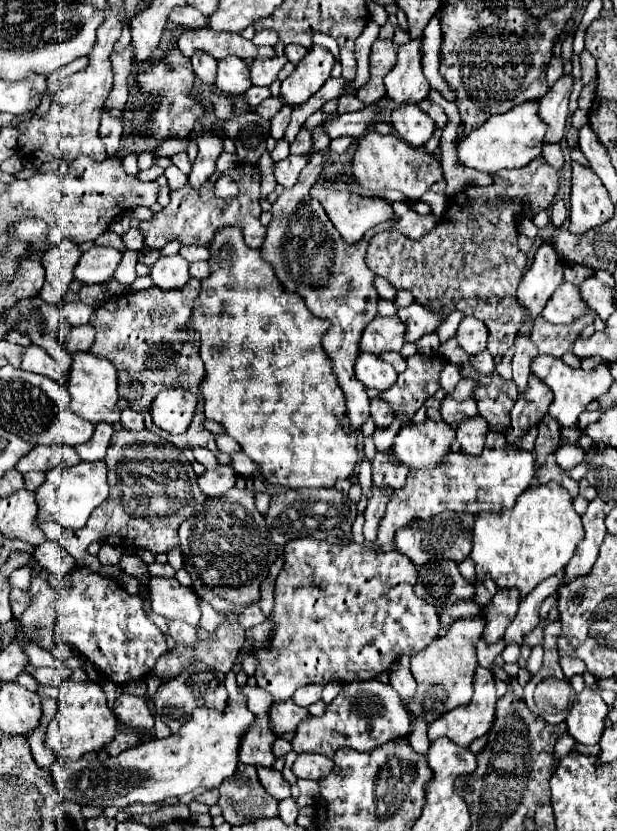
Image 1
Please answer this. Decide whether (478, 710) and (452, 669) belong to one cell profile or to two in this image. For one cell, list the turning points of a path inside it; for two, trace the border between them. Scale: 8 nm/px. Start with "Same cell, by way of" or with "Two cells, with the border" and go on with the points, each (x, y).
Two cells, with the border (428, 726), (445, 713), (471, 704), (474, 693), (474, 674), (479, 666)

